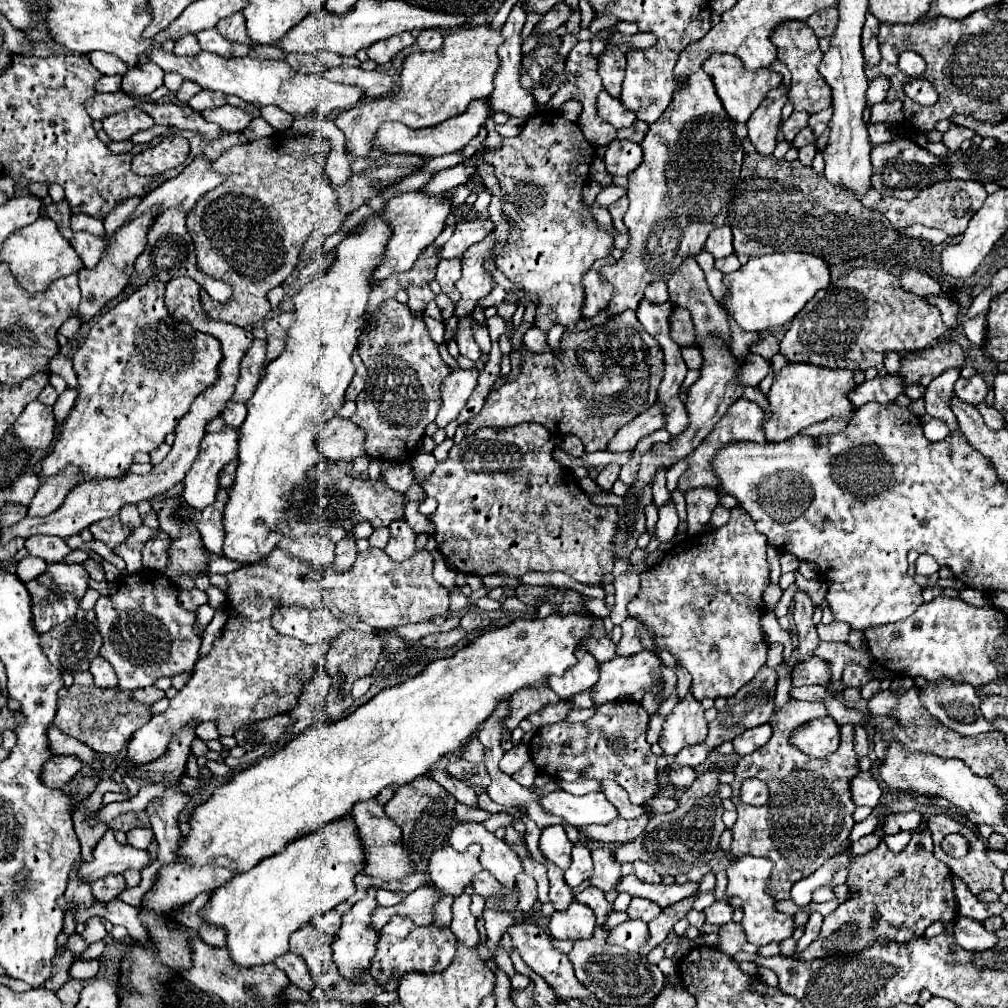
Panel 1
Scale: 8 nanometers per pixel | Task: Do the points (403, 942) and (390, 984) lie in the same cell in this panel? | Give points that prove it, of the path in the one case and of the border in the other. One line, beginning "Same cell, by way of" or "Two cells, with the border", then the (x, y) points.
Same cell, by way of (402, 964)

